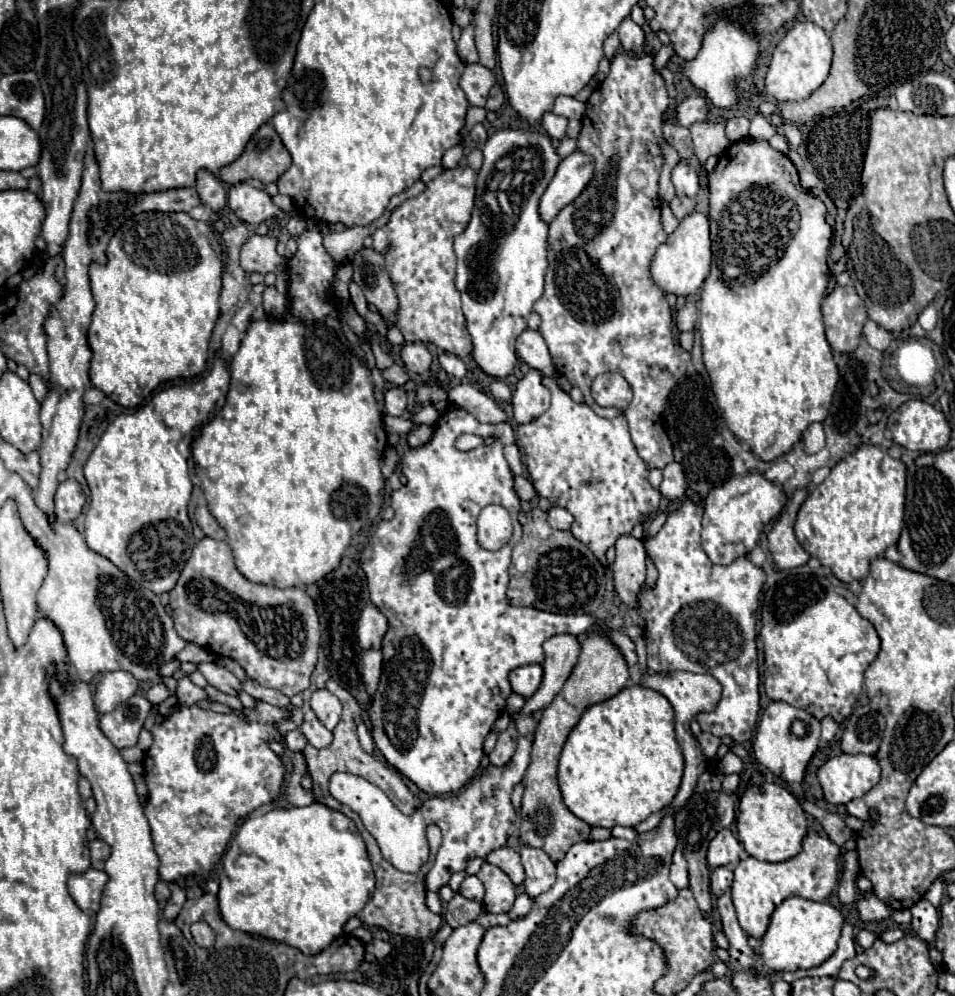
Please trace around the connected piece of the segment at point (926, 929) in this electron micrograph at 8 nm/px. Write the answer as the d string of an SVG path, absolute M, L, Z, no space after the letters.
M920 899L918 903L914 903L910 907L912 911L912 929L914 933L924 939L926 943L932 943L936 939L936 931L938 931L938 909L928 901L928 899Z

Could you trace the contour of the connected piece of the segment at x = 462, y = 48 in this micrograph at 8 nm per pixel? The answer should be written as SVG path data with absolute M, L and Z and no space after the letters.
M470 23L470 27L466 27L462 31L462 37L458 41L458 55L464 63L476 63L478 61L478 53L474 47L474 25Z

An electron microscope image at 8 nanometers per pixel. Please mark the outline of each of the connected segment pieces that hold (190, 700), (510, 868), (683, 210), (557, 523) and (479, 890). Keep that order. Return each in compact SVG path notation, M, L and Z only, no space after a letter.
M182 677L182 679L178 681L175 695L178 697L180 705L184 705L184 707L194 705L194 703L196 703L196 701L200 701L200 699L208 699L208 697L206 697L206 693L204 693L204 689L196 687L188 677Z
M500 847L500 849L492 851L486 857L486 861L490 861L496 867L500 867L512 879L514 885L520 885L524 881L524 867L520 863L520 855L512 847Z
M674 197L670 201L670 209L678 221L682 221L686 215L690 215L696 209L696 201L690 197Z
M552 507L548 511L548 523L556 529L570 529L570 525L574 523L574 517L572 517L572 513L568 513L562 507Z
M468 875L460 887L460 893L468 899L474 899L474 901L482 901L484 897L484 885L482 881L476 877L476 875Z

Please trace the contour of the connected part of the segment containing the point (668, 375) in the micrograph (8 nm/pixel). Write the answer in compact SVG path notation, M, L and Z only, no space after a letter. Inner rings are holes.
M624 51L614 55L608 77L598 89L594 89L586 103L576 151L594 157L594 177L586 189L548 225L548 271L544 279L544 293L534 303L534 311L542 319L538 333L550 349L556 371L564 375L572 387L578 387L584 393L586 405L590 405L596 415L608 419L624 415L640 457L650 463L650 467L664 469L672 461L672 443L662 429L660 415L672 387L686 371L690 353L676 347L670 331L672 315L666 295L652 283L648 271L652 255L668 237L660 223L658 177L664 165L662 111L670 107L670 97L666 81L652 63L654 57L650 53ZM608 371L620 373L632 385L634 399L624 411L600 407L590 395L592 381Z

